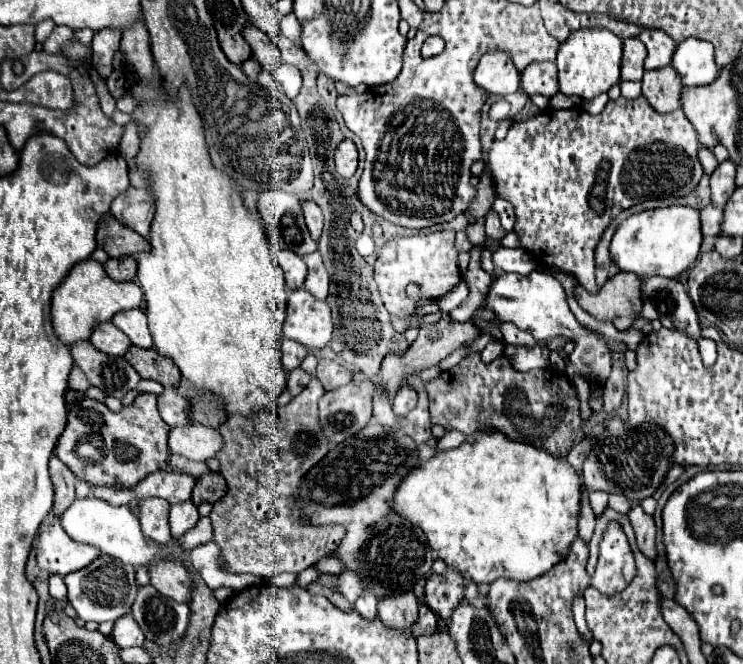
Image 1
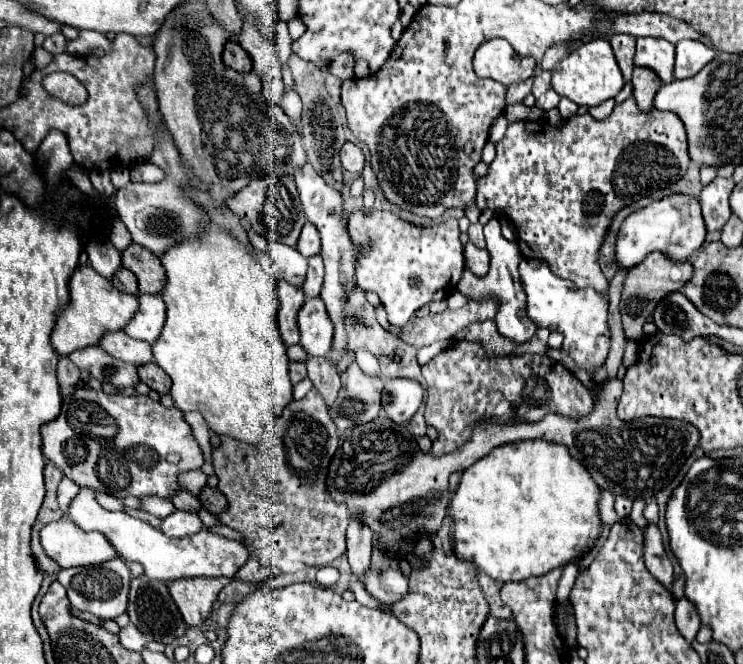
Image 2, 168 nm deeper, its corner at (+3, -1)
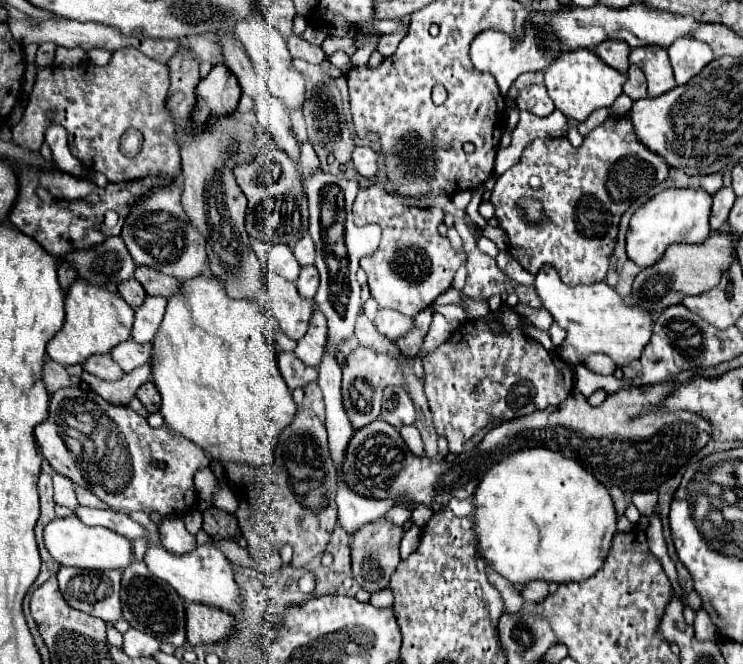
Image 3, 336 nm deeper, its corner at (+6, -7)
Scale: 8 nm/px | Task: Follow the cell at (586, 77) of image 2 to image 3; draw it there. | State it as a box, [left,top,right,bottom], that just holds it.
[544,48,626,122]

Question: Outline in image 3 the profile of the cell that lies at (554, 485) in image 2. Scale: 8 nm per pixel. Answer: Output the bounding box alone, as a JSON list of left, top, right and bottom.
[472,448,616,584]

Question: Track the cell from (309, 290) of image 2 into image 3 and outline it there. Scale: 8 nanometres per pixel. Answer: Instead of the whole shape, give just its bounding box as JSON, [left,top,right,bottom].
[296,266,318,298]

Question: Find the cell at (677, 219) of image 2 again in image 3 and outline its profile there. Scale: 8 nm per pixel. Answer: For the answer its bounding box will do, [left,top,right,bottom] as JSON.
[626,188,712,268]

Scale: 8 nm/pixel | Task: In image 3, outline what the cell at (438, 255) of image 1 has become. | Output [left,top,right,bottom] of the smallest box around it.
[354,184,464,316]

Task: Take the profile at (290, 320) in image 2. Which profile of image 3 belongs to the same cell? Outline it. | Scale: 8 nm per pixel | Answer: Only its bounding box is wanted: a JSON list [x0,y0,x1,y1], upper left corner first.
[264,270,312,340]

